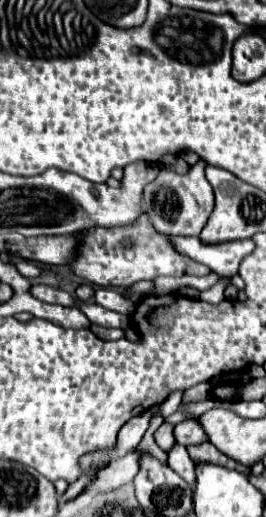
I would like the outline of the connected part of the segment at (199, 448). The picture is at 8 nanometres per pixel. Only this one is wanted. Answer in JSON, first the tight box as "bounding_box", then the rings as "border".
{"bounding_box":[187,442,249,474],"border":[[[209,442],[197,444],[197,446],[189,446],[187,450],[189,450],[189,456],[191,456],[191,460],[195,464],[205,464],[205,462],[207,464],[221,464],[223,468],[233,468],[233,470],[237,470],[241,474],[249,474],[249,468],[245,468],[243,464],[239,464],[239,462],[227,458],[225,454],[217,452],[217,448],[213,448],[213,444],[209,444]]]}

